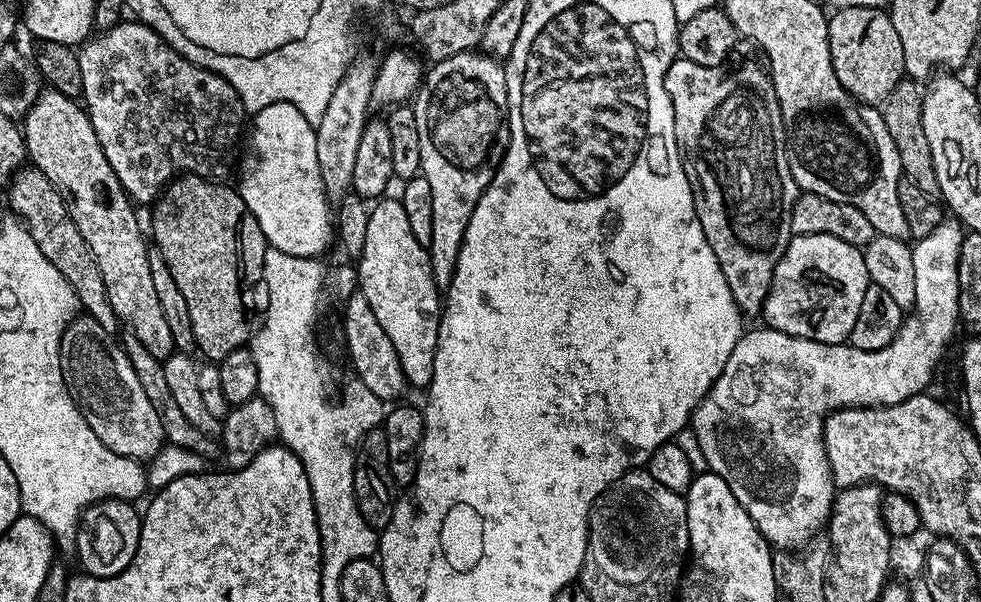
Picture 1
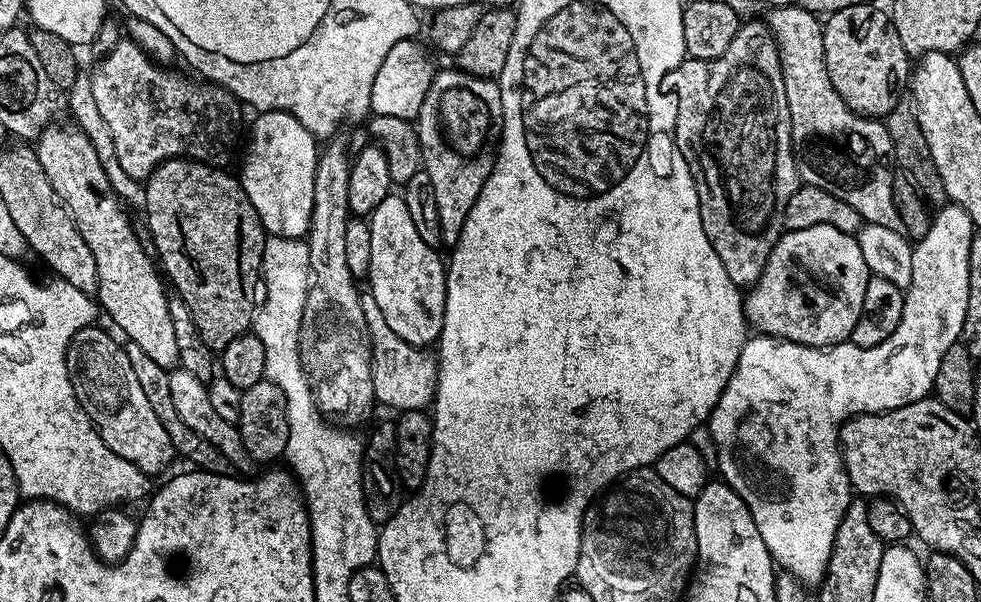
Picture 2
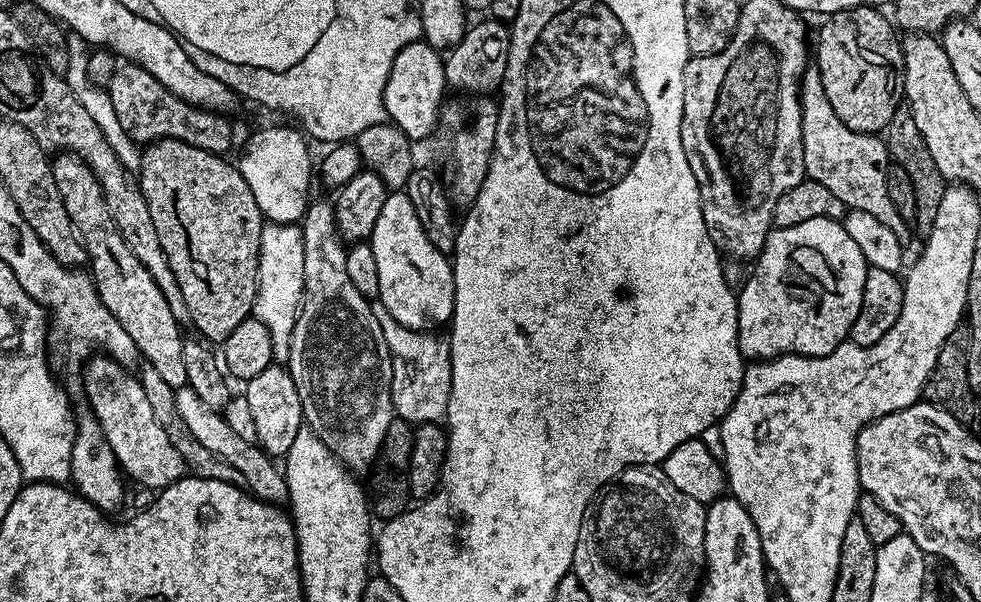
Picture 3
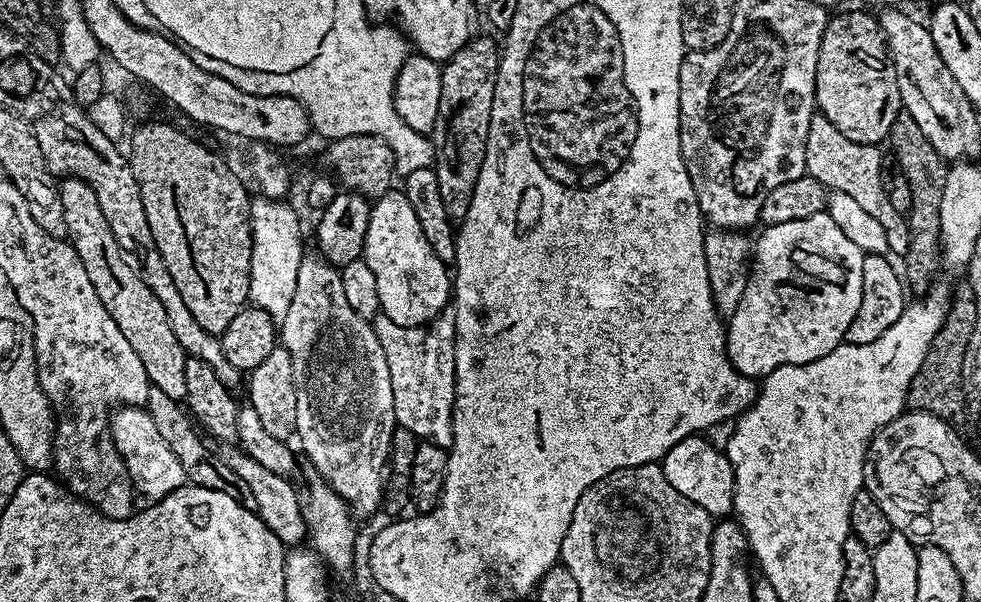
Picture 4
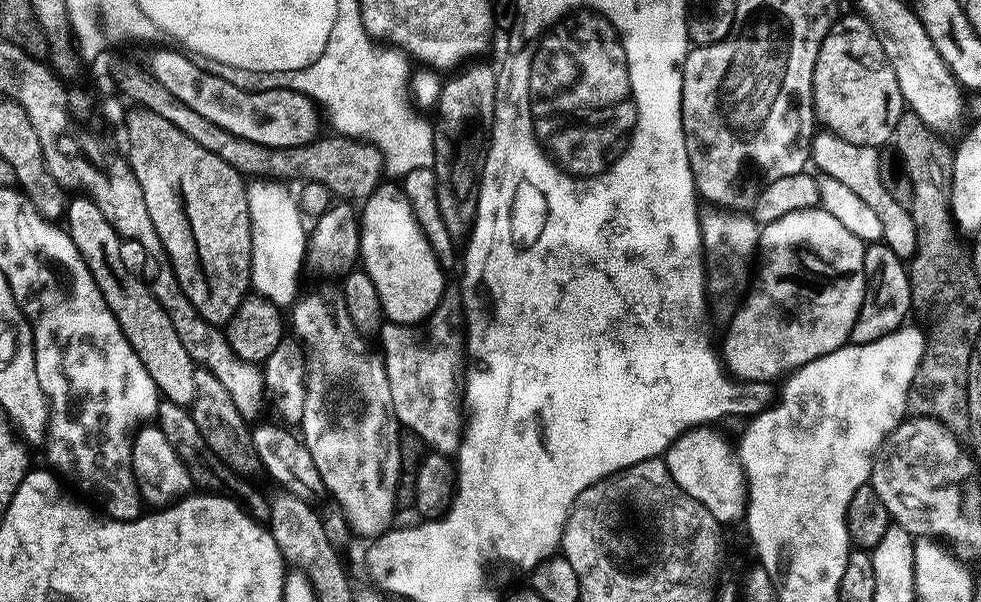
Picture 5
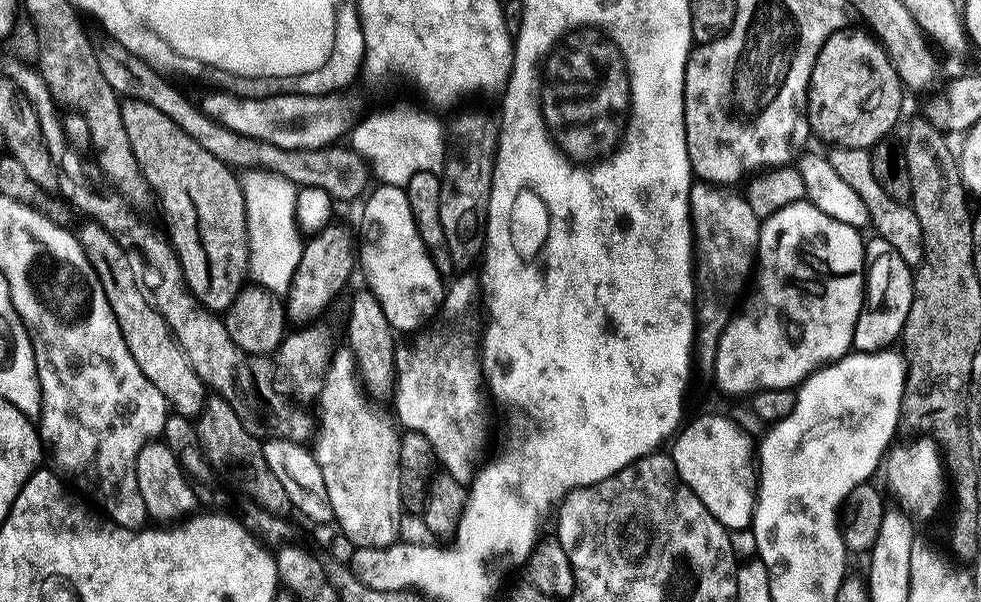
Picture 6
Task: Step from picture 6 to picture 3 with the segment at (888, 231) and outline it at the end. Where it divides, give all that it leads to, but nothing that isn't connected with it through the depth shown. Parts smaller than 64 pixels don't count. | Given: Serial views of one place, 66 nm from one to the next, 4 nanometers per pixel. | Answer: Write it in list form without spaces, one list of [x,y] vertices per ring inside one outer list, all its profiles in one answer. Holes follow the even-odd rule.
[[[815,66],[805,68],[804,75],[800,78],[800,109],[802,110],[802,154],[804,155],[804,170],[807,179],[814,182],[822,182],[822,186],[826,186],[826,190],[830,190],[830,194],[834,194],[834,198],[838,198],[844,203],[845,209],[874,214],[874,218],[878,218],[878,222],[882,222],[882,226],[890,226],[890,230],[894,230],[894,234],[901,242],[907,241],[908,228],[910,232],[909,221],[901,218],[898,210],[894,210],[894,202],[890,202],[890,194],[886,186],[886,178],[888,177],[888,169],[890,167],[887,143],[879,135],[871,132],[855,132],[854,130],[850,130],[850,126],[846,126],[846,122],[842,122],[842,118],[838,118],[838,114],[834,114],[834,106],[830,106],[830,102],[826,102],[826,92],[822,90],[820,71]]]

